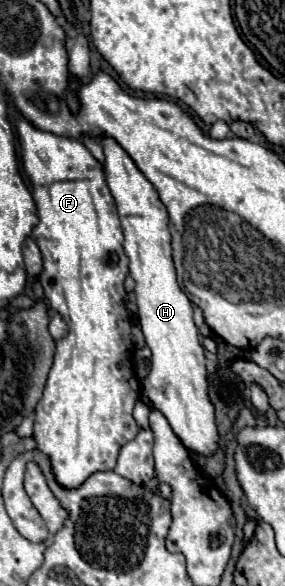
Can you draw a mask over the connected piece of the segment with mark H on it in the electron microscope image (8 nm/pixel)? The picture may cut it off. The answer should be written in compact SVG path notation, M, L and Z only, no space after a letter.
M110 138L102 140L106 156L106 182L116 200L124 232L124 250L130 260L130 276L136 280L136 304L146 346L152 352L150 374L142 382L142 392L160 410L180 442L194 454L214 456L218 450L218 428L214 406L208 398L206 358L192 320L192 302L180 290L172 264L168 212L154 186L136 168L132 158Z

